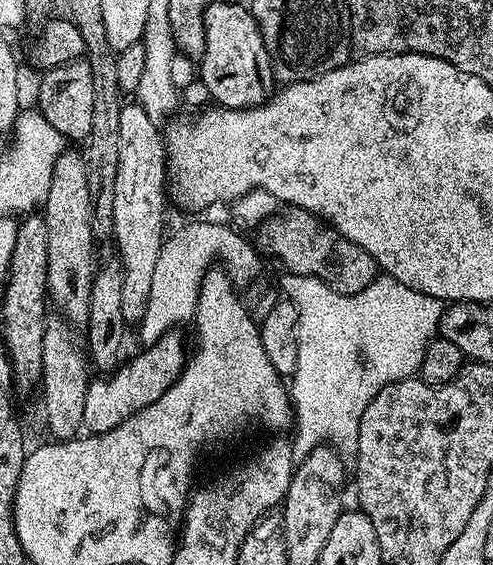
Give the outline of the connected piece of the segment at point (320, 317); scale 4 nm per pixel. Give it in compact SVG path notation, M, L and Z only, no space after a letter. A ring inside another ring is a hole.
M385 274L379 275L366 289L360 290L355 296L342 296L336 290L332 290L324 282L320 282L311 276L291 276L283 275L282 288L285 295L300 310L300 358L296 358L296 370L288 384L288 391L294 406L294 421L298 433L292 436L293 443L306 444L305 446L322 446L326 445L334 449L335 452L343 457L353 457L358 450L358 431L360 430L360 418L364 410L368 410L368 402L376 398L376 394L384 386L388 386L397 380L409 380L422 367L424 350L430 345L431 340L438 336L438 323L444 311L443 301L432 298L428 294L420 294L420 290L412 290L404 286L404 282L396 282L390 276Z

